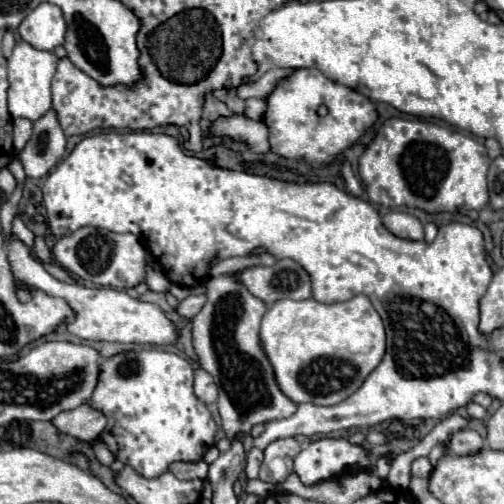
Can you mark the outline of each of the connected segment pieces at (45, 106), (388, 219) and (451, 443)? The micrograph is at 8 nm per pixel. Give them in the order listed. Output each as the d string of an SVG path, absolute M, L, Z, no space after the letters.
M26 42L16 44L10 60L8 60L8 110L12 118L28 118L38 120L38 116L44 116L52 108L52 94L50 94L50 82L56 72L58 58L54 52L48 50L36 50Z
M388 212L386 216L382 216L382 222L398 238L424 240L424 226L412 214L406 214L406 212Z
M470 428L454 432L450 436L450 440L448 440L448 452L450 454L458 454L458 456L464 456L464 454L470 454L470 452L478 452L482 446L484 446L482 436L478 432L474 432L474 430L470 430Z

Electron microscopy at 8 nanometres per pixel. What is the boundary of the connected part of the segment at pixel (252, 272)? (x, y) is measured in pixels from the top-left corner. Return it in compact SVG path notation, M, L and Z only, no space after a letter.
M278 260L270 268L240 270L238 280L264 304L274 304L282 298L306 300L312 296L310 278L300 264L294 264L294 260Z

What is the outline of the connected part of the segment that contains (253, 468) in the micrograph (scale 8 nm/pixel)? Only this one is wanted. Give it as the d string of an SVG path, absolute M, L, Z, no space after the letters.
M252 448L246 456L246 476L248 478L258 478L258 470L260 470L260 464L264 460L264 452L258 450L258 448Z

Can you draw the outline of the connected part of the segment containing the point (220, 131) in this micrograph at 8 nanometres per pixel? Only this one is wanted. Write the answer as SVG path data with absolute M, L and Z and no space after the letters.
M230 116L230 118L218 118L210 126L212 134L218 136L232 136L234 140L244 140L254 152L268 152L268 126L264 122L250 120L246 116Z

